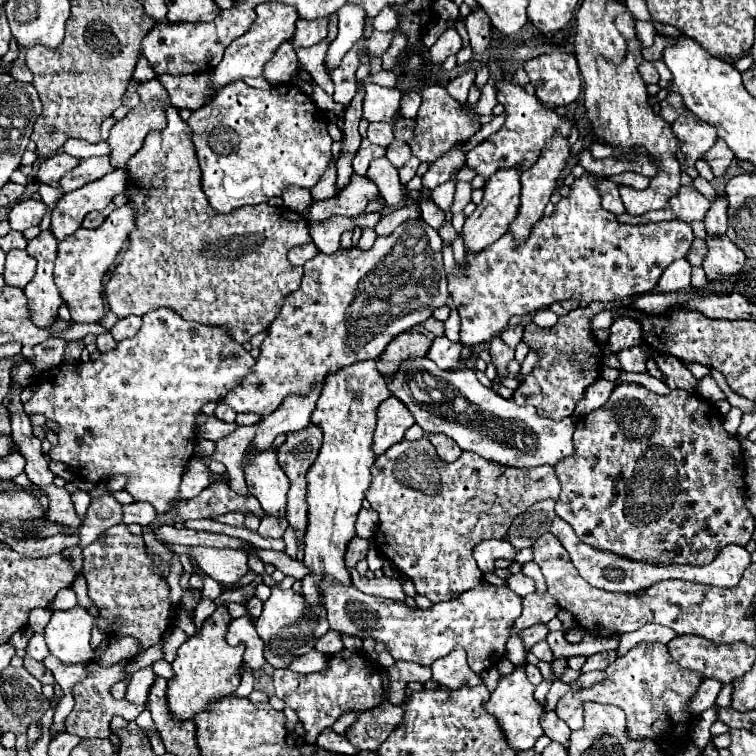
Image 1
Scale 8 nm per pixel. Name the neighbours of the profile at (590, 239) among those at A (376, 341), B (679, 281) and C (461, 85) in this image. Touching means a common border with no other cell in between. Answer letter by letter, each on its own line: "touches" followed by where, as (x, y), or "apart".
A: touches (447, 287)
B: touches (665, 269)
C: apart

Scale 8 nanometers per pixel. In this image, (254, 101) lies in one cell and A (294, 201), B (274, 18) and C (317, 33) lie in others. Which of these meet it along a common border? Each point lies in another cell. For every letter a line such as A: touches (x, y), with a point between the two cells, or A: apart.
A: touches (295, 186)
B: touches (225, 86)
C: apart

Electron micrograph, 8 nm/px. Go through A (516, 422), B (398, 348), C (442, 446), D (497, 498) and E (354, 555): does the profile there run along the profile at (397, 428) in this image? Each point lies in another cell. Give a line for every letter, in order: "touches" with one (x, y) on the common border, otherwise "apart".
A: touches (404, 405)
B: apart
C: apart
D: touches (389, 447)
E: apart

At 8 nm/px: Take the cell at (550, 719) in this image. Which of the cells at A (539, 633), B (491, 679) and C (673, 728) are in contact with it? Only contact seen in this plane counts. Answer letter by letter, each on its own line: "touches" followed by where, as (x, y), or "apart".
A: apart
B: apart
C: touches (563, 720)

